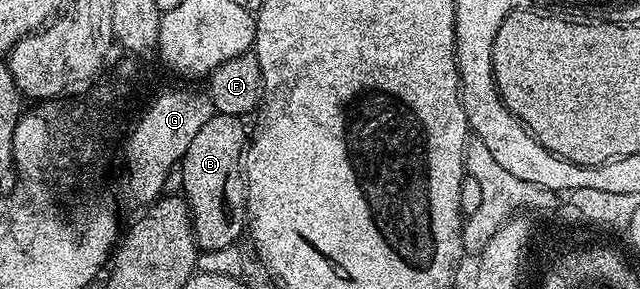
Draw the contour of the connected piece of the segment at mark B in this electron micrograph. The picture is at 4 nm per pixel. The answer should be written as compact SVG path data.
M214 114L209 121L195 134L195 139L191 141L191 146L187 146L187 154L181 159L179 165L179 176L181 172L181 188L183 199L189 205L189 216L193 219L193 236L197 239L198 249L222 248L231 246L240 238L239 218L235 214L227 212L225 198L227 196L227 186L230 187L235 180L235 173L238 164L242 162L247 147L247 128L244 128L242 117L223 116Z

